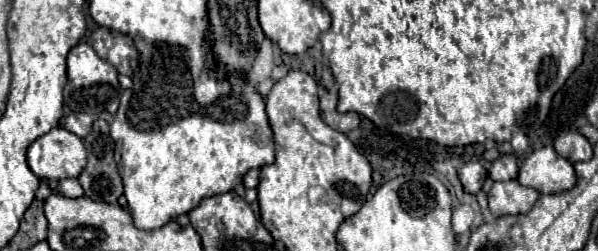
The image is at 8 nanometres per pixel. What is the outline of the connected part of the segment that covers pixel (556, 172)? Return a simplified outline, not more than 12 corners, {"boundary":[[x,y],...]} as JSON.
{"boundary":[[554,147],[530,153],[518,181],[540,193],[576,185],[576,169]]}

